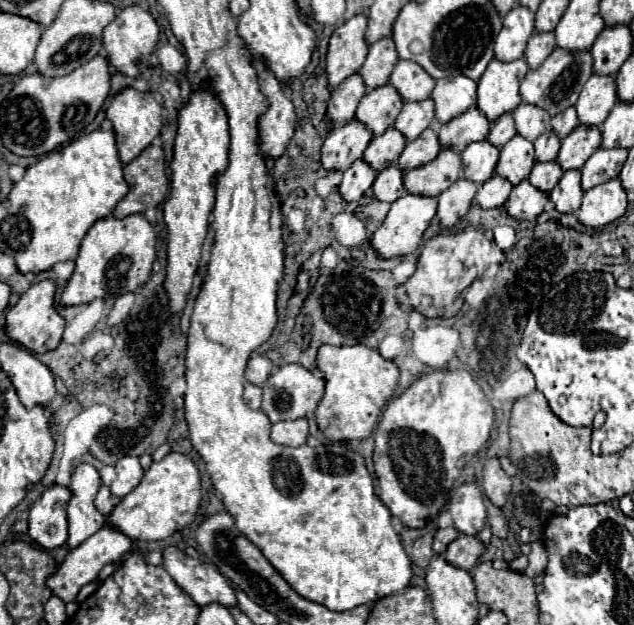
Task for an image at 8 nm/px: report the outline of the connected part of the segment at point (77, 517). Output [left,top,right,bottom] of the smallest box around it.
[67,464,105,548]

